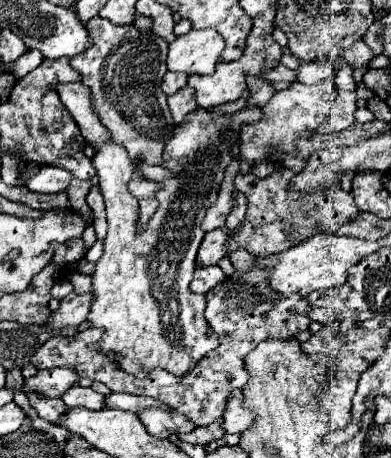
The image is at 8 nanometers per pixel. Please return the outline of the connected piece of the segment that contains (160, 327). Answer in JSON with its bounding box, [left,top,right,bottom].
[54,82,264,378]

